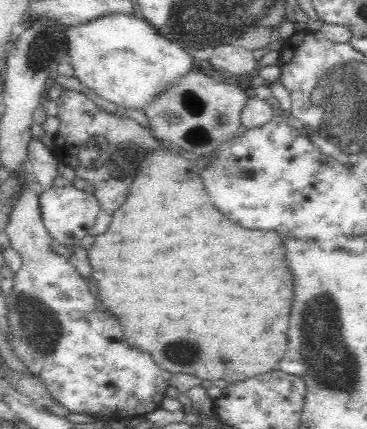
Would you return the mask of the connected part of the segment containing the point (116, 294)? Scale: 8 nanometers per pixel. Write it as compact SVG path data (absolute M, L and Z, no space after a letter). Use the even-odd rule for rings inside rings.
M151 152L141 164L135 180L131 183L125 204L121 205L111 216L109 228L95 236L95 242L88 250L88 260L92 268L92 277L99 288L101 306L109 309L121 322L123 335L127 344L140 352L147 352L151 359L161 368L172 374L183 373L195 376L203 381L225 380L228 384L247 380L253 376L271 372L276 369L277 360L283 358L281 352L287 348L287 322L289 322L289 304L291 304L291 272L287 272L285 252L281 238L275 232L267 230L247 230L237 228L229 218L211 204L207 192L199 182L197 161L187 160L178 154L169 152Z

